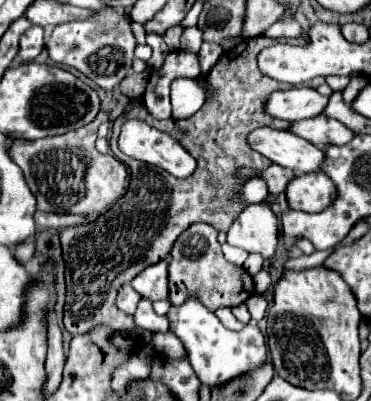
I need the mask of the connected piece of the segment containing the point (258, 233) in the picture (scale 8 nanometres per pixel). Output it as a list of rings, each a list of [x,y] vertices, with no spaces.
[[[249,204],[233,220],[227,242],[247,252],[259,252],[263,258],[271,258],[279,244],[277,218],[267,204]]]

